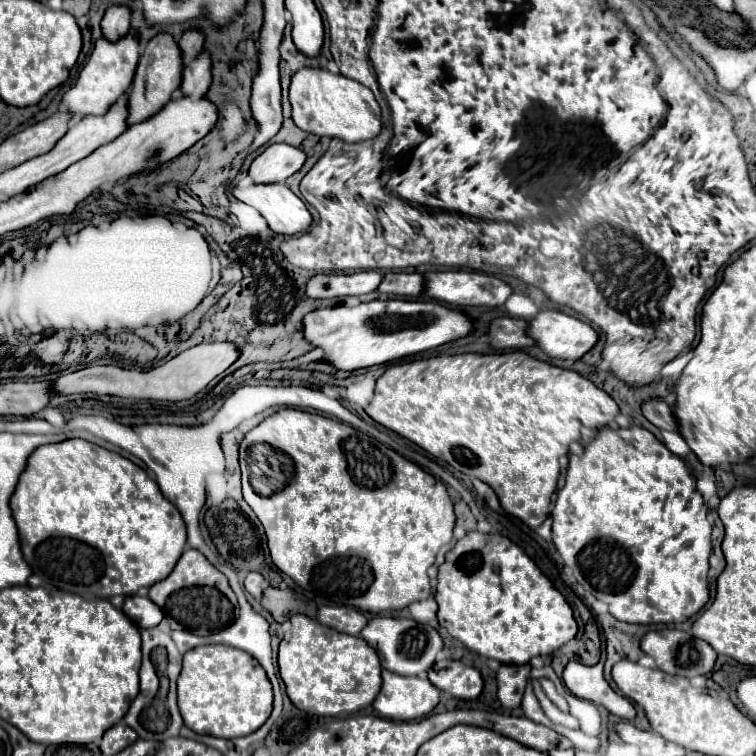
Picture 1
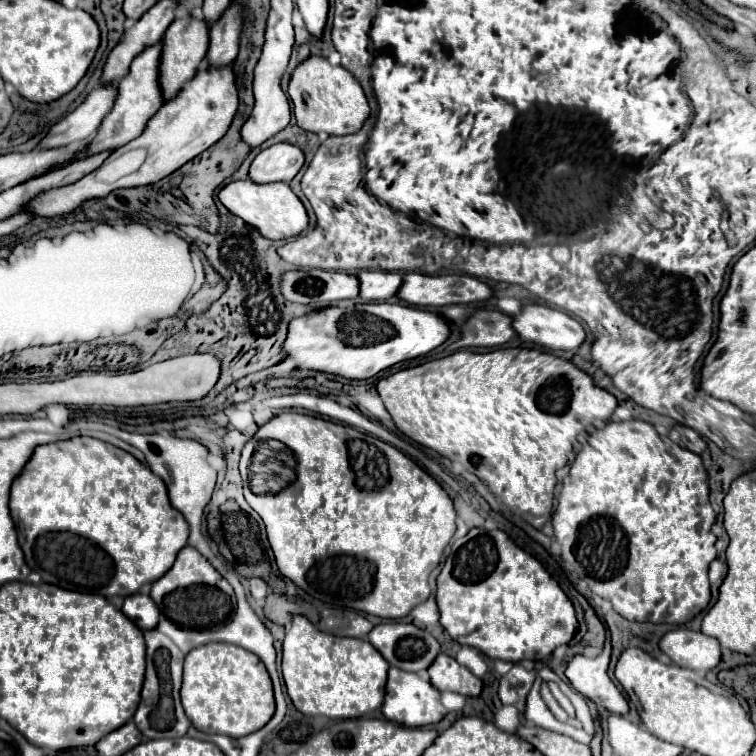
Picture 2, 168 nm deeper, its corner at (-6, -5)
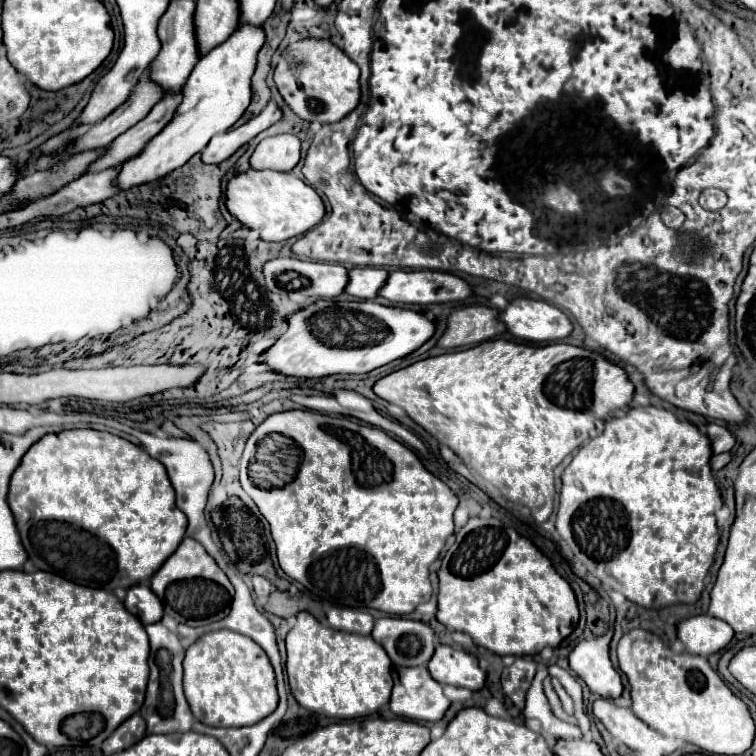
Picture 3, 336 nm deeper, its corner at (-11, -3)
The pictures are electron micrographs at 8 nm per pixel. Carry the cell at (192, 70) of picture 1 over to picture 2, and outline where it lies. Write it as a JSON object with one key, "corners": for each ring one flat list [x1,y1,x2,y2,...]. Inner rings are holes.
{"corners":[[231,4,221,16,221,20,211,26,209,50,205,56,207,68,223,68,235,60,239,50,239,32,241,32,239,14,241,8,237,4,235,6]]}

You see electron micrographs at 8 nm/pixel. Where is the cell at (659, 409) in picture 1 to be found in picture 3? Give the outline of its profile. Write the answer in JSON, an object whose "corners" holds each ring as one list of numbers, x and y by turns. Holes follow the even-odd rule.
{"corners":[[708,424,708,438,712,440,712,448,714,448,714,454,722,454,722,452,730,452,736,444,736,438,734,434,726,428,726,426,720,426,720,424]]}

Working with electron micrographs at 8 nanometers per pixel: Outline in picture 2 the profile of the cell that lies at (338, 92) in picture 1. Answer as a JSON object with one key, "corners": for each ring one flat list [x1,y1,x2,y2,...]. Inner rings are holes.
{"corners":[[311,56,295,68,287,92,293,102,297,124,307,132,325,132,329,136,357,134,371,116,361,84,343,66,331,66,321,56]]}

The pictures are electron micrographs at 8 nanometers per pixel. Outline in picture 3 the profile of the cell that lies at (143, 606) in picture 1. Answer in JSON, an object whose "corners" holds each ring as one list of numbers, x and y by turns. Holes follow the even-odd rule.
{"corners":[[136,584,128,590,124,606,130,614,134,614,142,624,154,624,162,618,162,604,158,596,154,596,150,586]]}

